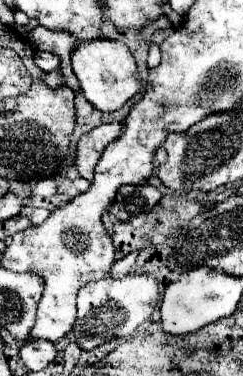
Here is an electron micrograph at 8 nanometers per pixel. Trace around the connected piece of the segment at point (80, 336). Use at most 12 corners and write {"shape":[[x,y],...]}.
{"shape":[[151,275],[87,283],[75,343],[131,335],[159,305]]}

